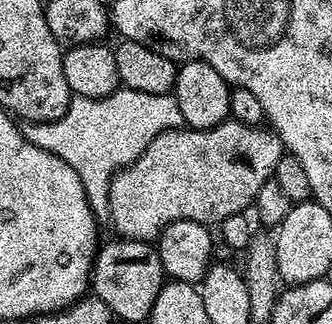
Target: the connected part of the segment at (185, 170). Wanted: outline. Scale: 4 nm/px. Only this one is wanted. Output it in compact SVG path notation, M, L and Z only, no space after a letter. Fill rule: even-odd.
M234 120L222 122L208 130L180 128L161 132L135 162L124 166L113 176L109 188L110 225L115 225L114 233L118 237L154 243L170 222L224 222L229 216L244 213L254 203L257 192L261 192L261 184L274 179L277 160L281 160L284 152L284 144L274 130L247 126Z

